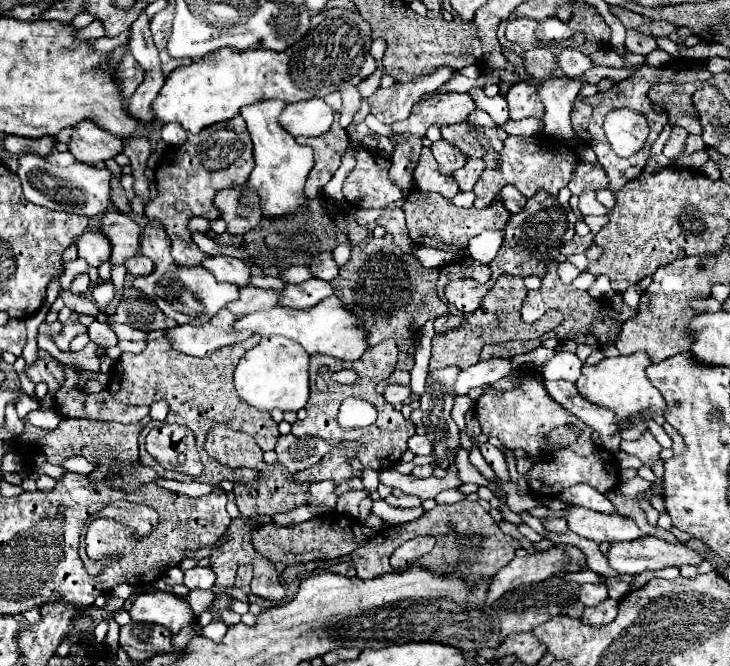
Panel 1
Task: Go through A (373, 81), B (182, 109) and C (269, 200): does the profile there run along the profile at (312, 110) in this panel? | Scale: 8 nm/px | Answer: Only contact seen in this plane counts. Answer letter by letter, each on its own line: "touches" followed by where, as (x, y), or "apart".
A: apart
B: touches (304, 99)
C: touches (283, 126)

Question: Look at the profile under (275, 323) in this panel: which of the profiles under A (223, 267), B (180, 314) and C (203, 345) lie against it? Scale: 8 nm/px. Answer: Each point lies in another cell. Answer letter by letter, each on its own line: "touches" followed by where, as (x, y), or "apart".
A: apart
B: apart
C: touches (240, 330)

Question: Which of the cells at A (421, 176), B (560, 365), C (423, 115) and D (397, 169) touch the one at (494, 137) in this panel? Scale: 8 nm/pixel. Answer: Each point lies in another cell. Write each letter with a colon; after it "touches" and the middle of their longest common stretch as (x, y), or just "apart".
A: apart
B: apart
C: touches (453, 123)
D: apart

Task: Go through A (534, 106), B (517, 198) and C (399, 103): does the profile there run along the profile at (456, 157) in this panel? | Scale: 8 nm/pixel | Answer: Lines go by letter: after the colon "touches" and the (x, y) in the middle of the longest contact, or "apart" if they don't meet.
A: apart
B: apart
C: apart

